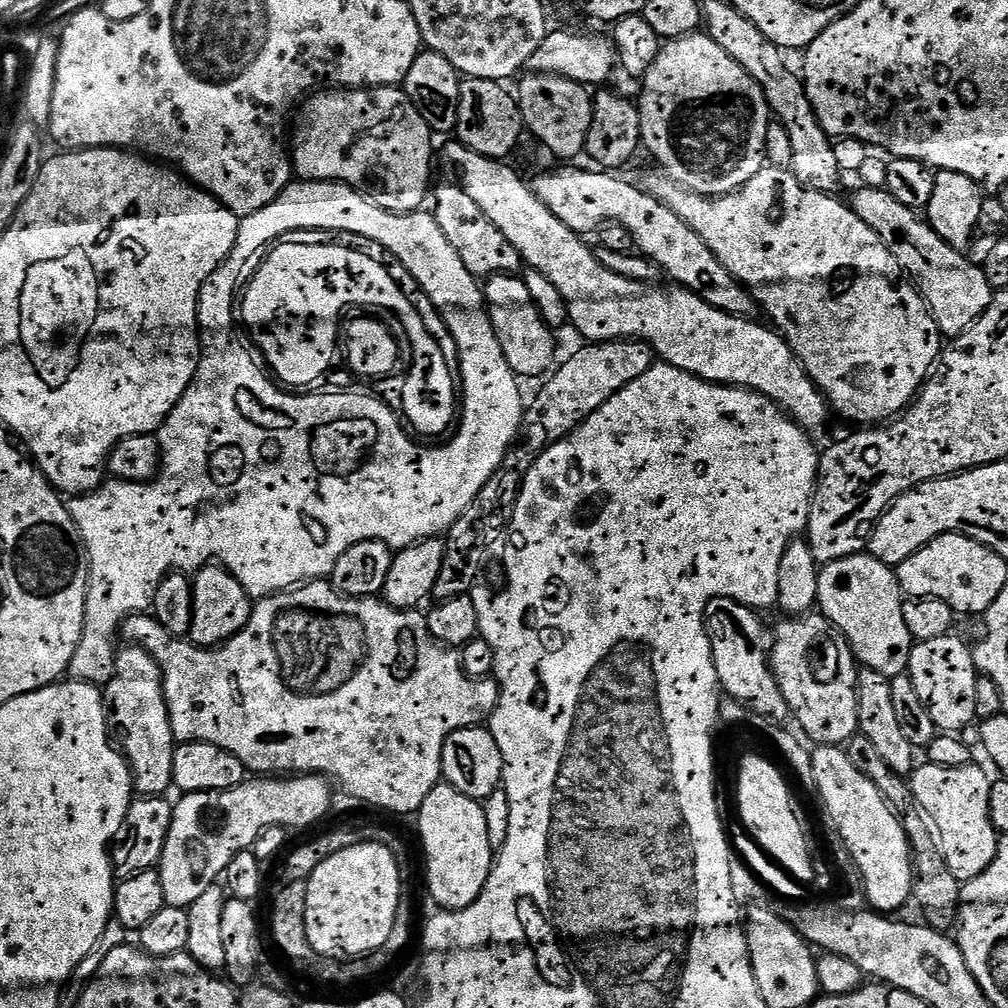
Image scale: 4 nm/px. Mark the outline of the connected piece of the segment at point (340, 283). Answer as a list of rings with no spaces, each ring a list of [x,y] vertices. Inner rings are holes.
[[[293,182],[284,189],[284,193],[278,198],[274,198],[274,202],[270,202],[270,206],[262,206],[262,210],[258,210],[254,214],[243,217],[240,222],[240,229],[238,230],[238,238],[234,250],[224,259],[224,265],[220,268],[223,272],[228,272],[228,280],[222,278],[224,290],[228,290],[228,298],[224,298],[226,308],[229,308],[229,316],[199,316],[198,322],[228,322],[228,324],[198,324],[198,331],[202,337],[202,347],[200,350],[200,361],[198,362],[198,370],[196,377],[192,380],[192,385],[186,390],[186,394],[174,406],[174,410],[164,419],[164,425],[161,426],[158,433],[160,441],[160,473],[156,476],[155,480],[148,481],[147,484],[135,484],[129,480],[118,480],[115,478],[109,479],[107,482],[100,485],[93,492],[85,492],[83,496],[75,497],[68,504],[68,512],[74,518],[74,522],[80,531],[80,537],[84,543],[84,551],[88,558],[88,597],[86,598],[86,614],[84,615],[84,629],[82,630],[82,638],[78,642],[78,650],[74,650],[74,658],[72,659],[73,667],[79,668],[82,666],[90,672],[104,672],[103,674],[111,673],[114,663],[114,655],[118,650],[118,643],[116,644],[116,636],[118,640],[118,633],[121,631],[122,622],[127,620],[130,616],[137,614],[144,614],[149,611],[156,597],[158,586],[168,577],[170,572],[182,572],[185,574],[195,574],[207,564],[215,563],[223,566],[230,575],[238,578],[238,582],[242,582],[242,586],[246,590],[246,594],[252,597],[253,601],[263,600],[265,596],[275,596],[278,592],[289,591],[305,582],[313,580],[322,580],[331,577],[334,566],[338,566],[338,558],[342,558],[342,554],[346,554],[346,550],[350,550],[350,546],[354,546],[358,542],[366,542],[367,540],[381,540],[386,542],[386,546],[393,550],[401,548],[409,548],[411,544],[421,544],[423,540],[431,540],[439,537],[441,534],[447,533],[448,529],[454,526],[454,522],[459,516],[464,513],[466,506],[470,506],[470,502],[474,502],[474,498],[478,494],[478,490],[482,490],[482,486],[486,486],[486,482],[490,477],[500,469],[500,464],[504,461],[504,455],[508,452],[509,448],[517,443],[520,435],[520,425],[524,422],[524,409],[526,407],[526,400],[520,397],[520,384],[519,379],[514,378],[514,373],[510,362],[506,362],[506,354],[502,354],[502,346],[498,346],[496,341],[496,331],[492,325],[492,319],[488,316],[488,309],[482,303],[485,301],[485,293],[482,291],[482,284],[477,277],[470,274],[470,270],[466,270],[466,266],[462,266],[462,258],[458,258],[458,254],[454,251],[454,246],[450,246],[446,242],[446,234],[442,234],[442,226],[438,226],[435,215],[431,211],[421,210],[419,212],[405,212],[397,214],[395,212],[387,212],[384,208],[380,208],[373,200],[368,199],[362,192],[357,192],[356,189],[348,187],[346,184],[339,182]],[[316,226],[340,226],[342,228],[352,228],[352,232],[364,232],[364,236],[376,236],[376,240],[381,240],[384,244],[388,244],[388,248],[392,248],[392,252],[396,252],[396,256],[400,256],[400,260],[404,260],[404,264],[408,264],[408,268],[412,268],[412,272],[416,274],[424,283],[428,292],[431,292],[432,304],[428,306],[432,312],[447,316],[448,324],[452,324],[452,332],[456,332],[456,340],[460,340],[460,352],[454,352],[448,362],[452,368],[452,382],[460,382],[460,384],[468,384],[468,400],[456,400],[454,398],[454,390],[450,392],[438,392],[438,396],[434,398],[432,404],[434,408],[426,408],[424,398],[418,398],[418,404],[414,402],[414,412],[410,408],[410,420],[408,420],[408,410],[406,410],[406,398],[408,398],[408,386],[412,386],[412,372],[414,372],[414,352],[412,346],[406,344],[408,340],[402,340],[396,330],[390,326],[390,322],[376,314],[376,304],[386,304],[388,300],[394,300],[396,296],[396,286],[392,284],[392,280],[396,280],[396,276],[404,276],[404,274],[386,274],[380,266],[370,266],[370,260],[360,258],[352,252],[342,252],[336,248],[324,249],[322,242],[316,240]]]

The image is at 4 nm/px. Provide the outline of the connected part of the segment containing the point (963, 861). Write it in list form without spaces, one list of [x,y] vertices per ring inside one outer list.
[[[924,762],[910,777],[912,793],[924,815],[936,825],[940,849],[950,874],[962,882],[978,878],[994,862],[998,833],[990,822],[990,790],[993,777],[975,763],[966,766],[938,766]]]

